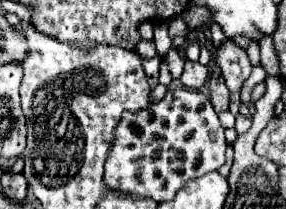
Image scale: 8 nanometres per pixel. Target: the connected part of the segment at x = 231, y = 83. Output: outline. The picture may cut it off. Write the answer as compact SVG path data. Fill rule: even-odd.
M228 40L224 46L220 46L216 50L216 60L214 60L220 70L222 76L228 84L230 90L230 112L236 116L239 114L240 108L240 88L244 84L244 80L248 78L252 66L248 62L248 56L242 48L238 48L232 40Z

